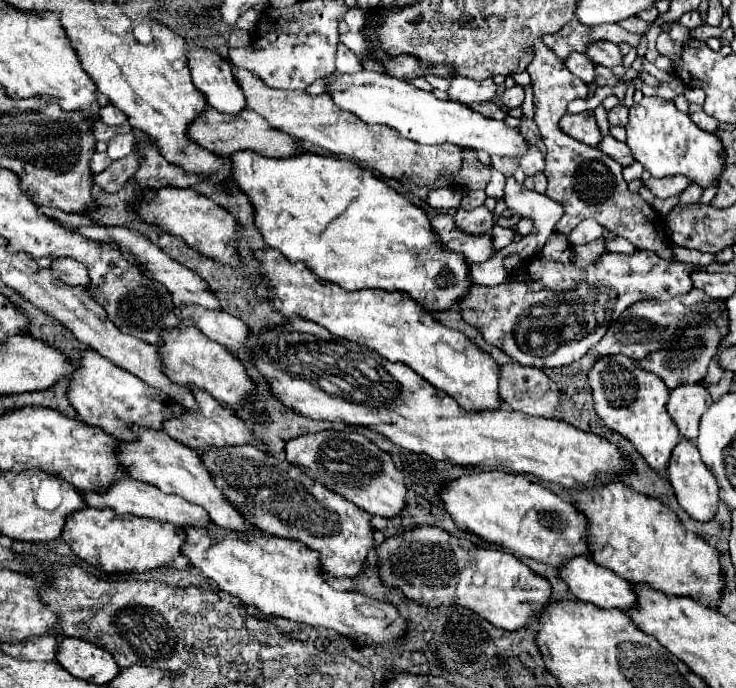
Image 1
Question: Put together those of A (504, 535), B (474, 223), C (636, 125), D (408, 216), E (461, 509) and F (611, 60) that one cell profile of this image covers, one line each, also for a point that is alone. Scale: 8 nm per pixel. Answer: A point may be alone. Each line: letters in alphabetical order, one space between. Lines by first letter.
A E
B
C
D
F

